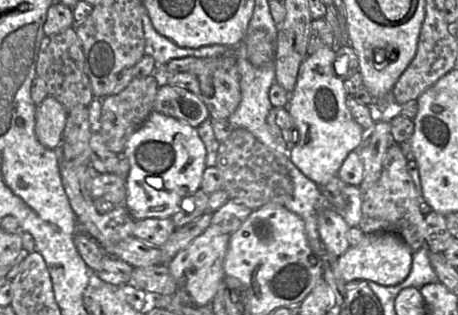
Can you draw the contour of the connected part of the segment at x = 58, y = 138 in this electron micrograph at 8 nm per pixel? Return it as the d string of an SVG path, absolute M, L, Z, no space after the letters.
M50 95L37 107L35 133L43 146L53 150L60 147L67 117L65 107Z

